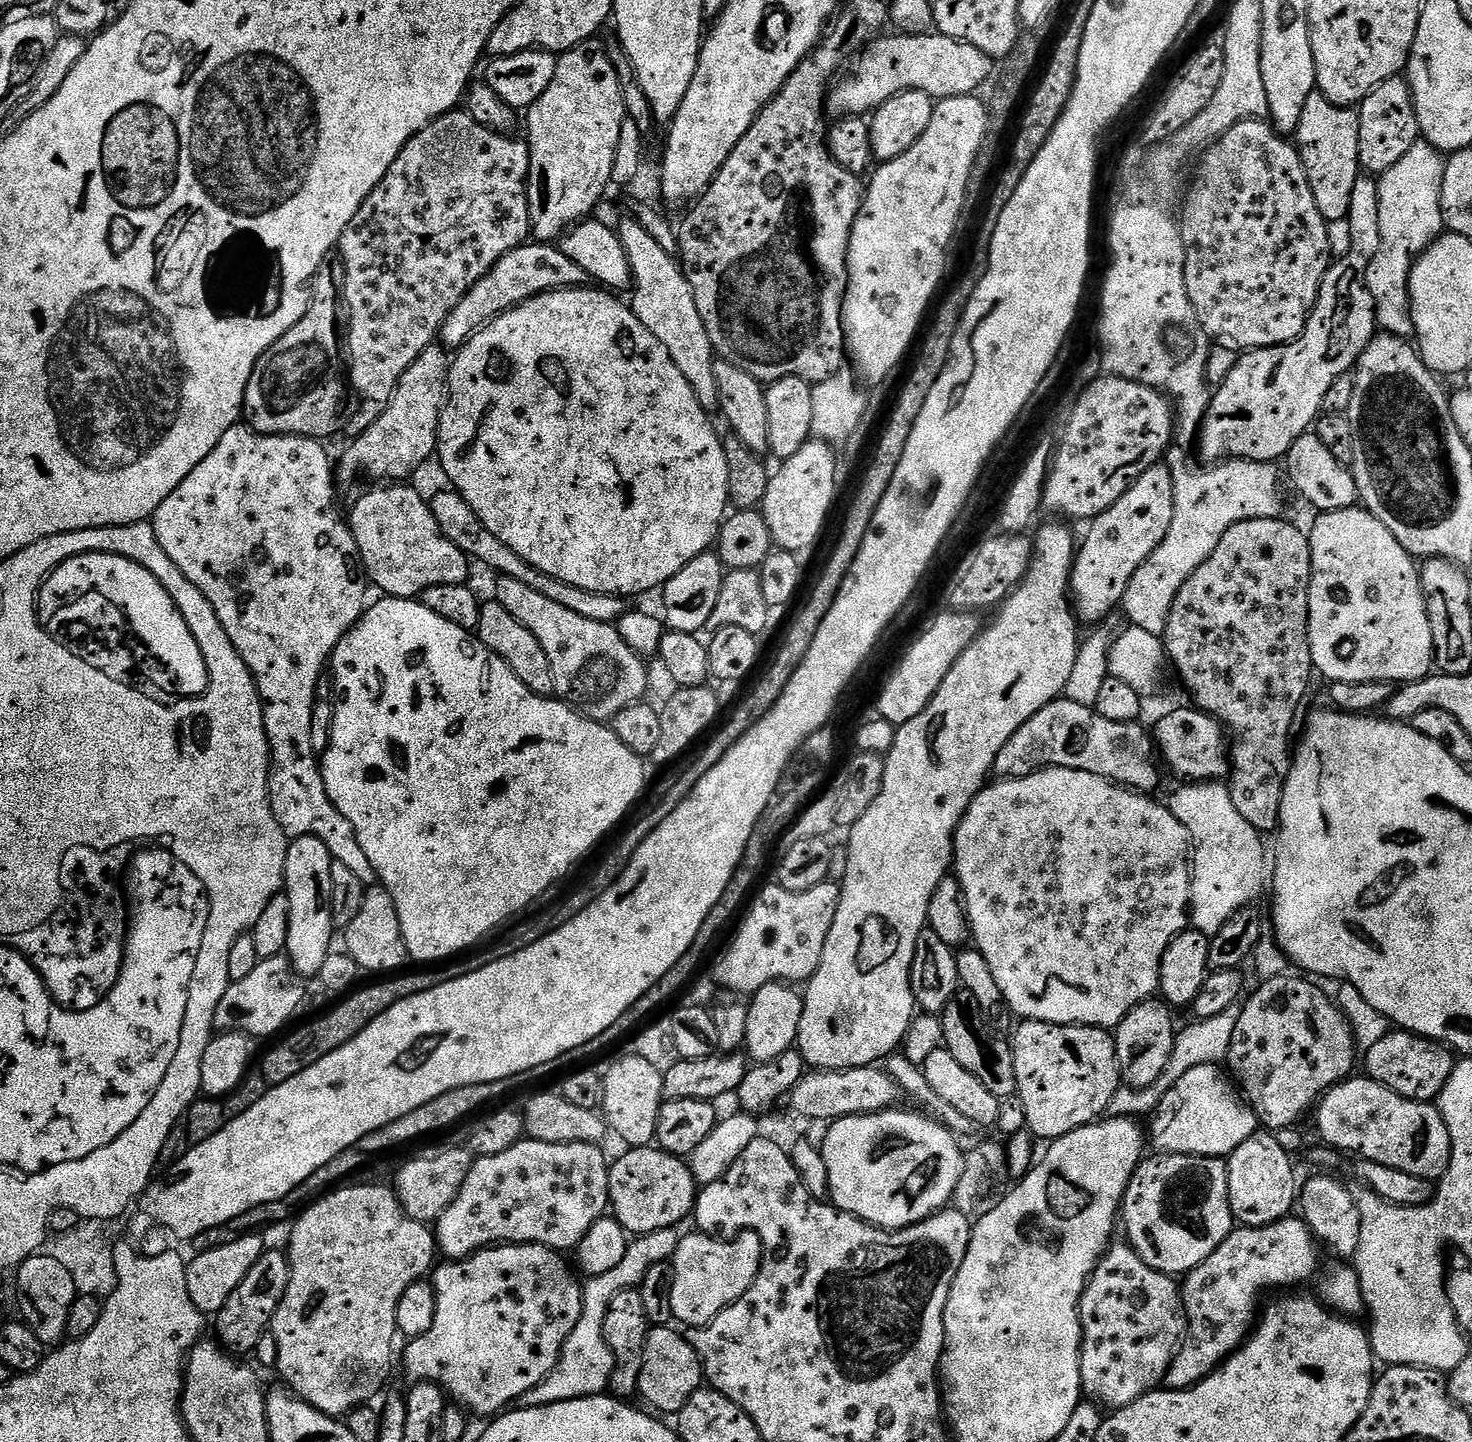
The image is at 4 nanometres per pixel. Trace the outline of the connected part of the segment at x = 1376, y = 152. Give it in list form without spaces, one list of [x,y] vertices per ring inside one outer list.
[[[1403,75],[1391,76],[1361,100],[1360,113],[1360,167],[1365,173],[1379,178],[1390,166],[1398,166],[1401,158],[1406,158],[1406,150],[1420,139],[1420,123],[1416,107],[1412,101],[1412,88]]]

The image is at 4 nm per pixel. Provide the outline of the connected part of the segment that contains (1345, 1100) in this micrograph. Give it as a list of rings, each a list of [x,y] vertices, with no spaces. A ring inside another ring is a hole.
[[[1360,1074],[1335,1084],[1329,1092],[1325,1092],[1314,1109],[1315,1116],[1316,1128],[1324,1139],[1321,1141],[1341,1154],[1353,1152],[1353,1157],[1378,1162],[1382,1166],[1390,1166],[1394,1170],[1402,1170],[1406,1174],[1414,1174],[1418,1178],[1426,1178],[1433,1182],[1439,1181],[1448,1170],[1448,1163],[1452,1157],[1452,1139],[1448,1123],[1442,1118],[1435,1103],[1402,1098],[1394,1094],[1394,1090]]]

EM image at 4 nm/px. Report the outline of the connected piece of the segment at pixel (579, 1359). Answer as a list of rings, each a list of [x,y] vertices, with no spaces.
[[[674,1227],[635,1237],[629,1243],[628,1253],[622,1258],[622,1262],[618,1262],[614,1270],[606,1270],[606,1274],[593,1276],[587,1281],[588,1284],[583,1285],[584,1301],[580,1321],[566,1338],[564,1348],[560,1351],[560,1361],[541,1384],[534,1386],[534,1390],[530,1390],[519,1400],[519,1407],[541,1408],[558,1402],[590,1398],[609,1391],[612,1371],[616,1365],[614,1354],[606,1342],[604,1333],[606,1312],[610,1310],[610,1302],[614,1302],[614,1296],[619,1292],[639,1289],[641,1282],[647,1278],[648,1271],[656,1264],[671,1261],[672,1255],[678,1250],[681,1235],[681,1229]]]

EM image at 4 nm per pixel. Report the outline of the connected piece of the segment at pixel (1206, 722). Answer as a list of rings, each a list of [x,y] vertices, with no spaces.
[[[1195,706],[1176,708],[1156,724],[1154,747],[1159,759],[1184,782],[1220,782],[1230,772],[1230,740],[1224,725]]]

